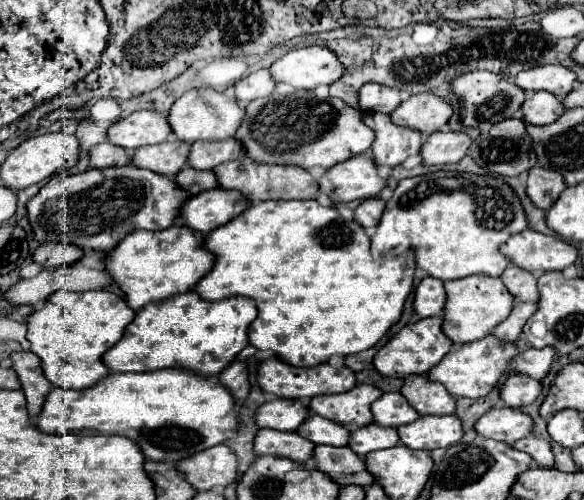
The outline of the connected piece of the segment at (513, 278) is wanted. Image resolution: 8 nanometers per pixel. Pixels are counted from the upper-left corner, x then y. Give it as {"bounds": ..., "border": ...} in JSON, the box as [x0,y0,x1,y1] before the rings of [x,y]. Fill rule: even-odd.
{"bounds":[501,266,539,302],"border":[[[507,266],[507,270],[501,274],[503,284],[509,288],[509,292],[519,298],[521,302],[537,302],[539,300],[539,288],[537,288],[537,276],[529,270],[523,270],[519,266]]]}

